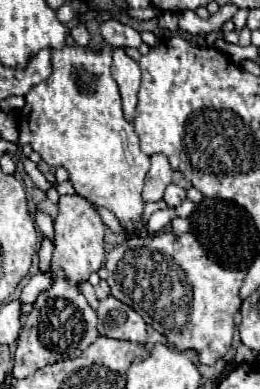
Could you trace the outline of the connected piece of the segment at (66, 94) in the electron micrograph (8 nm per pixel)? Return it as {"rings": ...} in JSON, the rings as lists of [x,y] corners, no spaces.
{"rings":[[[65,46],[61,50],[51,50],[53,58],[53,72],[51,76],[37,84],[27,96],[27,104],[19,114],[17,128],[19,128],[18,144],[24,146],[31,144],[35,152],[41,154],[41,158],[49,166],[63,166],[69,172],[69,180],[75,188],[75,192],[83,198],[87,198],[93,204],[105,206],[111,210],[119,222],[127,228],[143,228],[139,222],[139,216],[143,212],[143,198],[141,188],[143,180],[149,172],[149,156],[141,152],[139,138],[133,132],[133,124],[125,120],[121,110],[121,96],[117,82],[111,78],[111,46],[105,46],[99,52],[91,52],[87,48],[77,46]]]}

